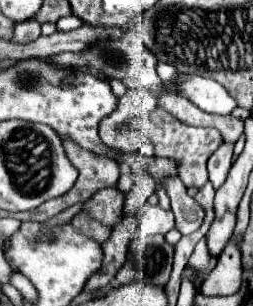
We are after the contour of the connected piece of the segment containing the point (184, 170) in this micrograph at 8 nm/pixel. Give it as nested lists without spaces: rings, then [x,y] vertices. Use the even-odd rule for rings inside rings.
[[[157,107],[157,119],[149,119],[153,123],[149,123],[149,135],[151,135],[151,143],[155,147],[155,155],[165,155],[165,157],[173,157],[181,163],[181,181],[187,187],[203,187],[207,183],[207,159],[211,157],[211,153],[217,149],[217,145],[223,141],[221,133],[217,129],[209,129],[209,127],[191,127],[185,125],[181,121],[177,121],[171,113],[163,111]]]

